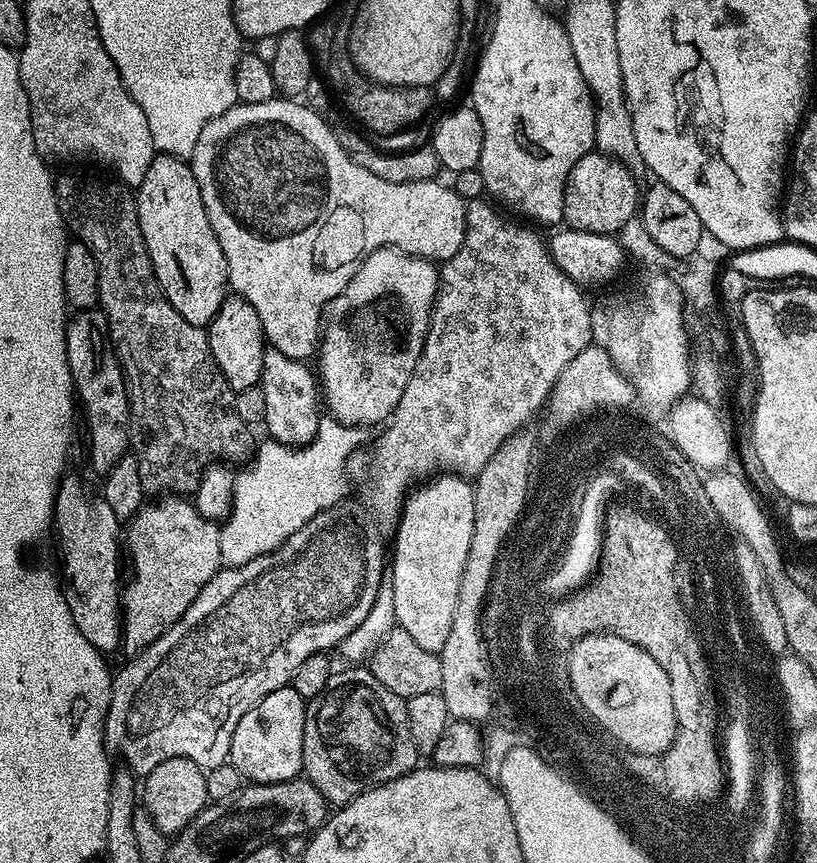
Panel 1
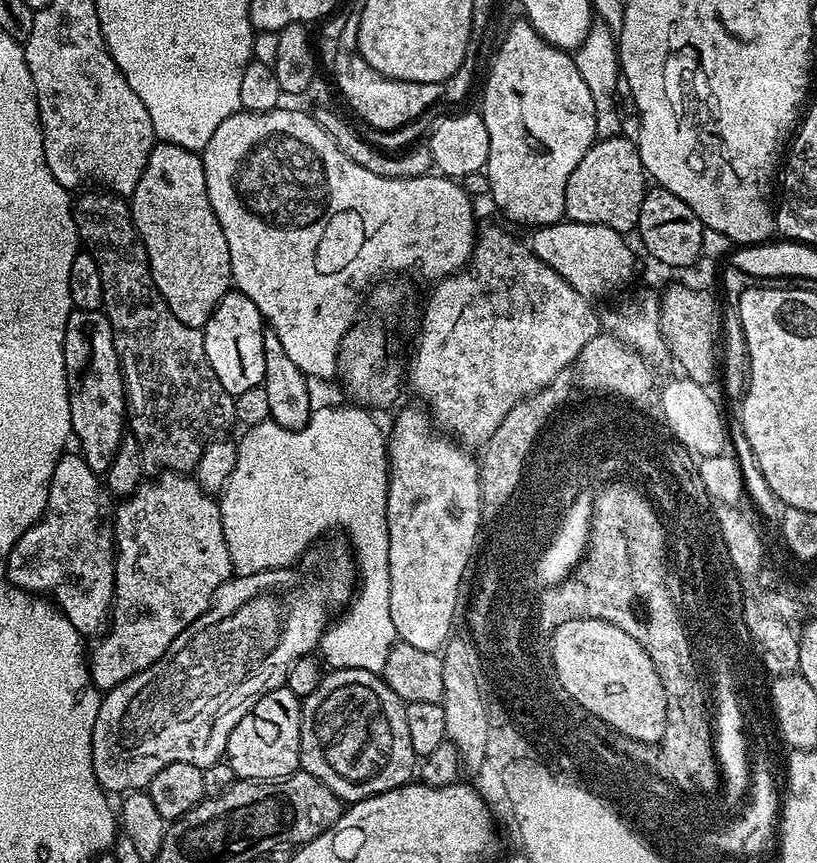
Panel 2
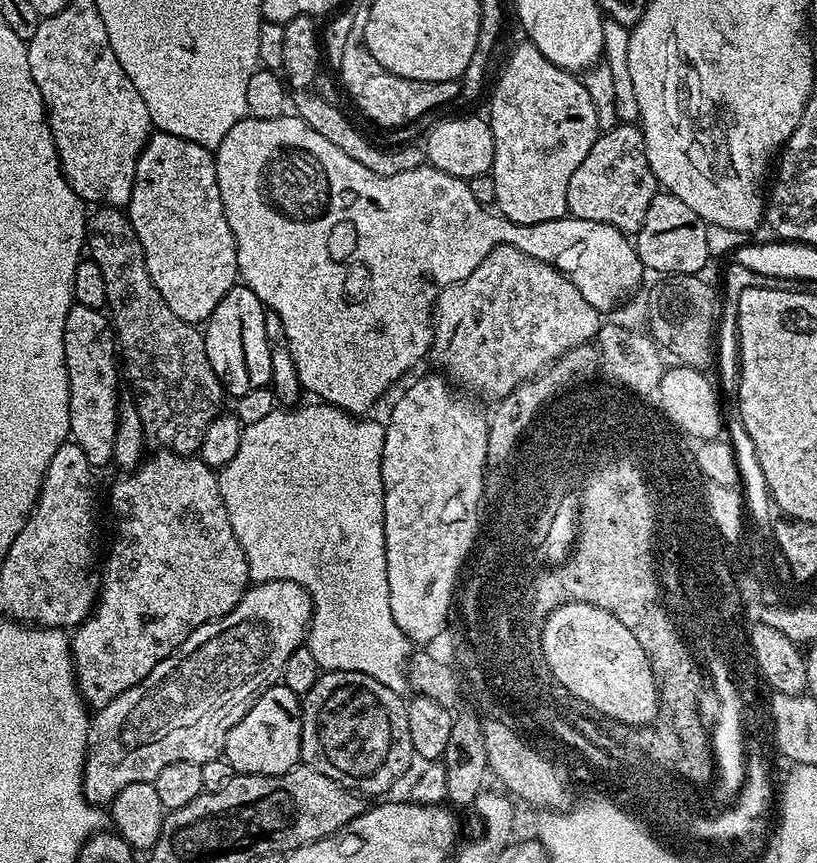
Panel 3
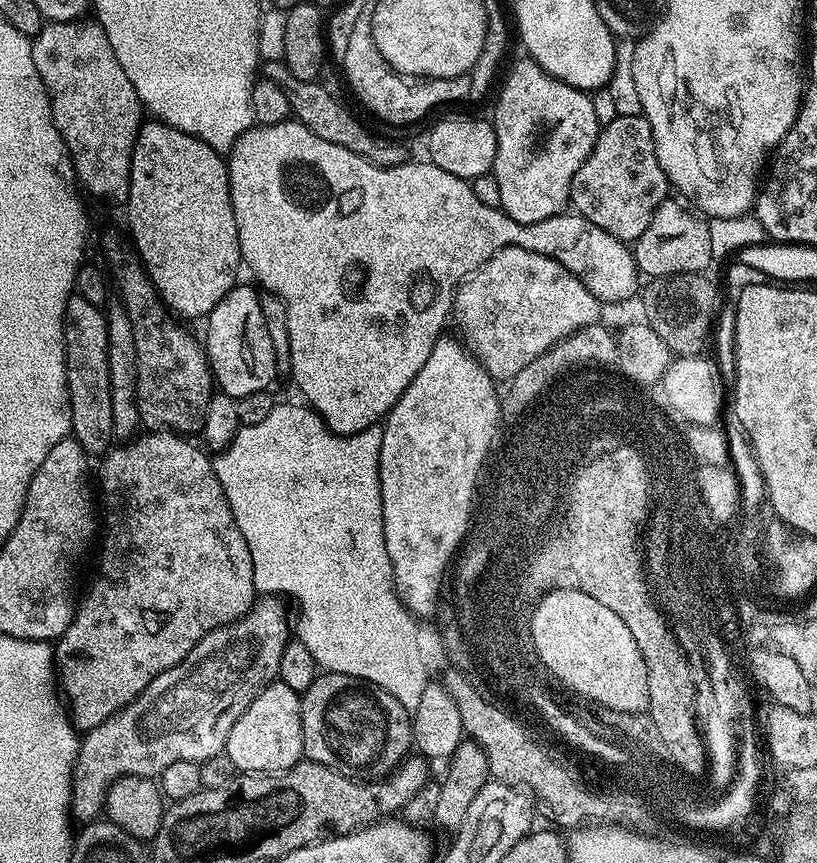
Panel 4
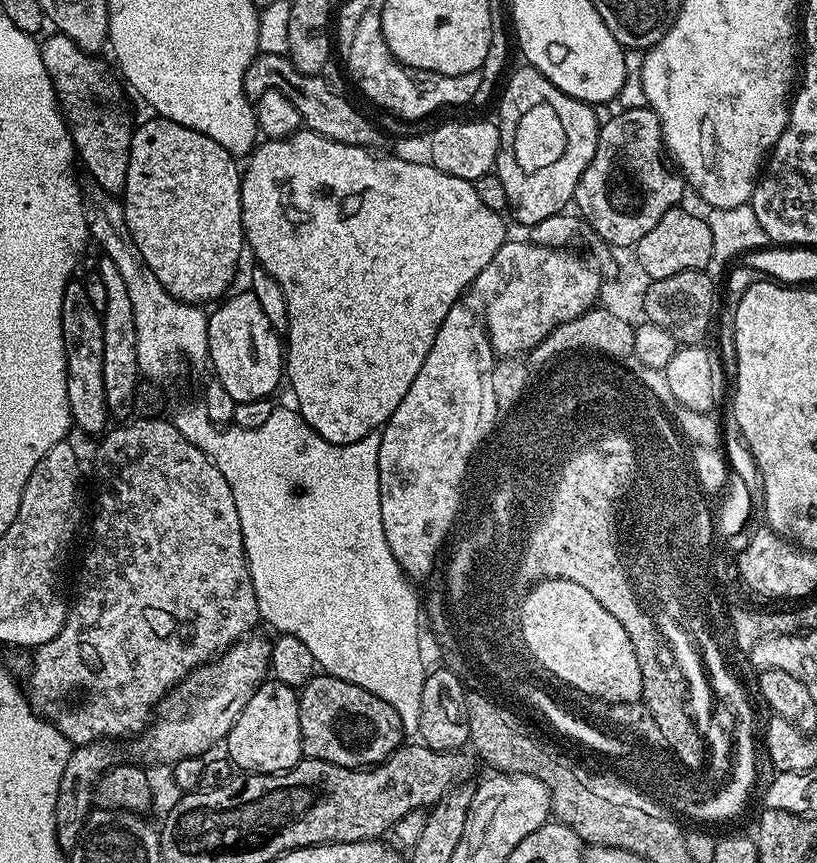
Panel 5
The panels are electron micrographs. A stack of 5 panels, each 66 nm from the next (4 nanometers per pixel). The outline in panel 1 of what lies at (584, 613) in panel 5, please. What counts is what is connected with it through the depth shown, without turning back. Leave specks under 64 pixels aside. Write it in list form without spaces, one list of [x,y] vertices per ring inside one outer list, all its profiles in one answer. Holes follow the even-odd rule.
[[[611,634],[581,635],[567,649],[566,657],[572,662],[570,674],[574,687],[580,688],[581,698],[590,704],[590,710],[598,718],[602,718],[608,728],[612,728],[615,736],[620,736],[620,741],[643,746],[648,755],[663,754],[668,750],[678,730],[676,705],[672,702],[674,685],[669,680],[666,670],[662,670],[662,666],[654,657],[646,654],[636,644],[626,642],[623,637]]]

